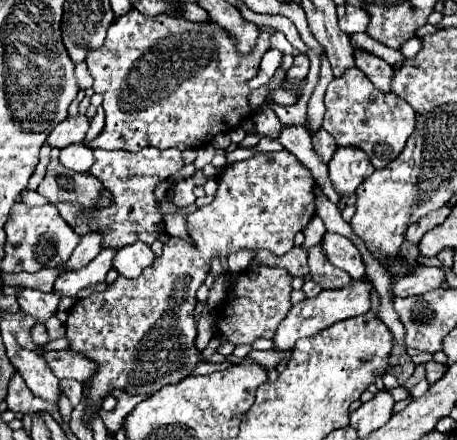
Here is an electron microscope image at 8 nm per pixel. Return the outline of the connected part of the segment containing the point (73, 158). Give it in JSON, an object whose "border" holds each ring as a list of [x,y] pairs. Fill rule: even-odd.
{"border":[[[75,143],[69,145],[65,149],[61,149],[59,155],[59,163],[65,165],[71,171],[89,171],[93,165],[95,157],[93,157],[93,149],[89,149],[85,143]]]}

